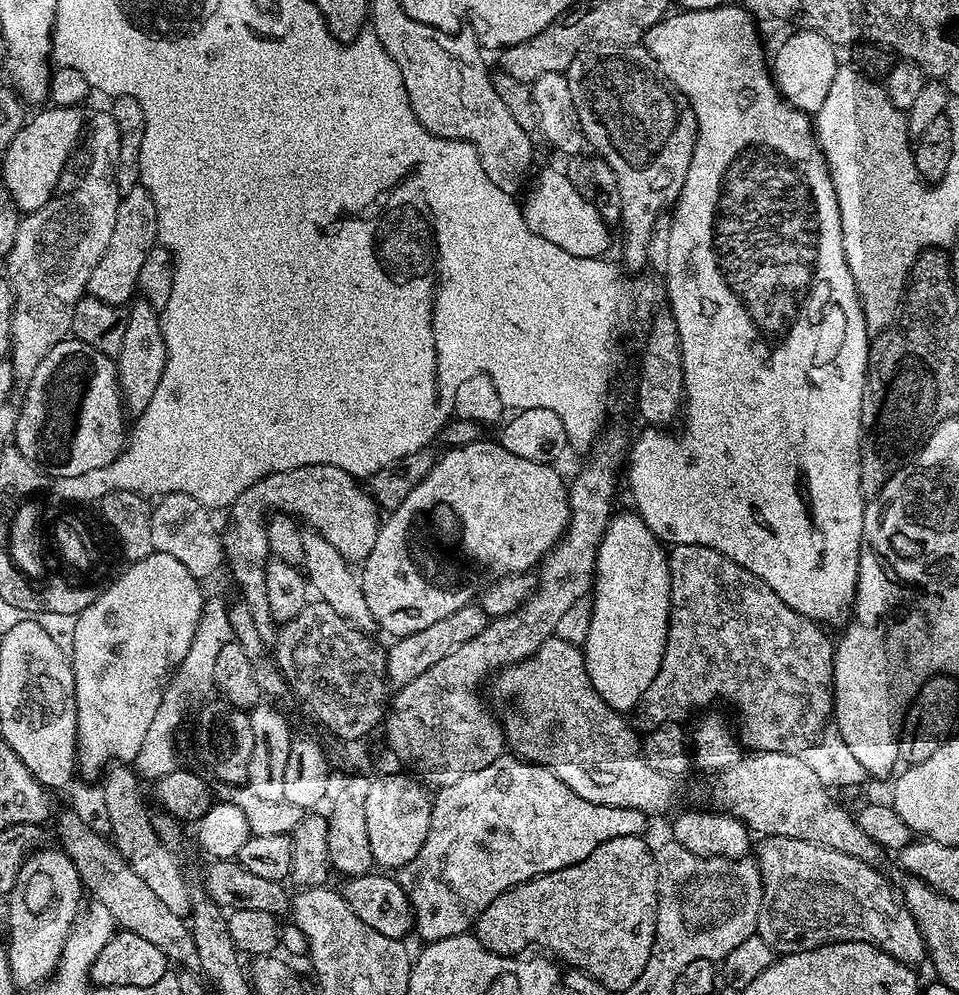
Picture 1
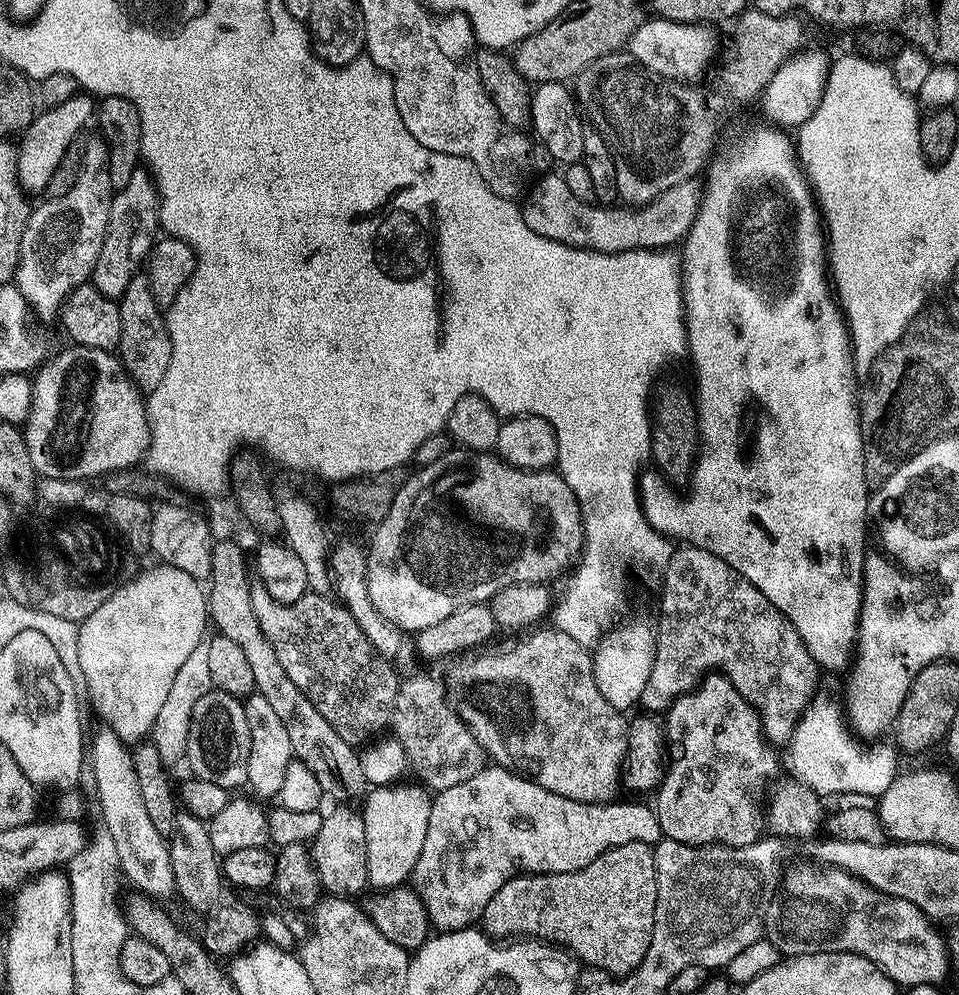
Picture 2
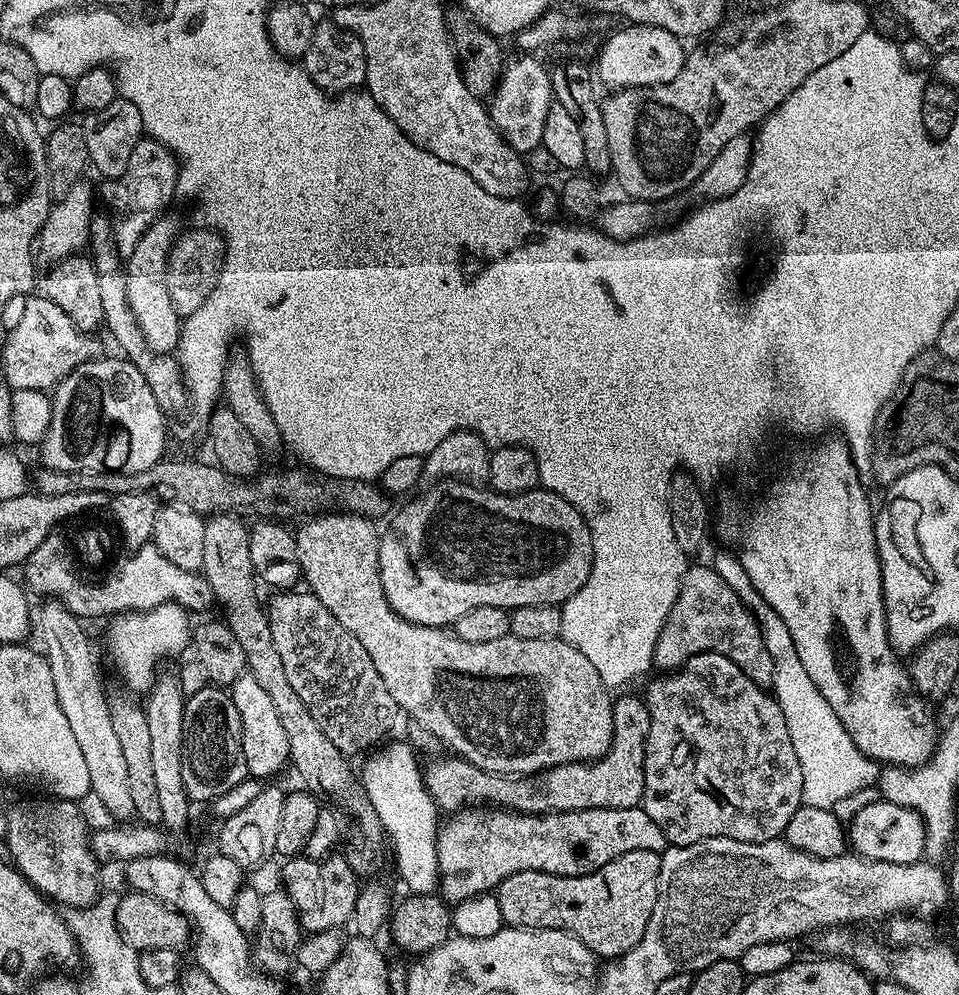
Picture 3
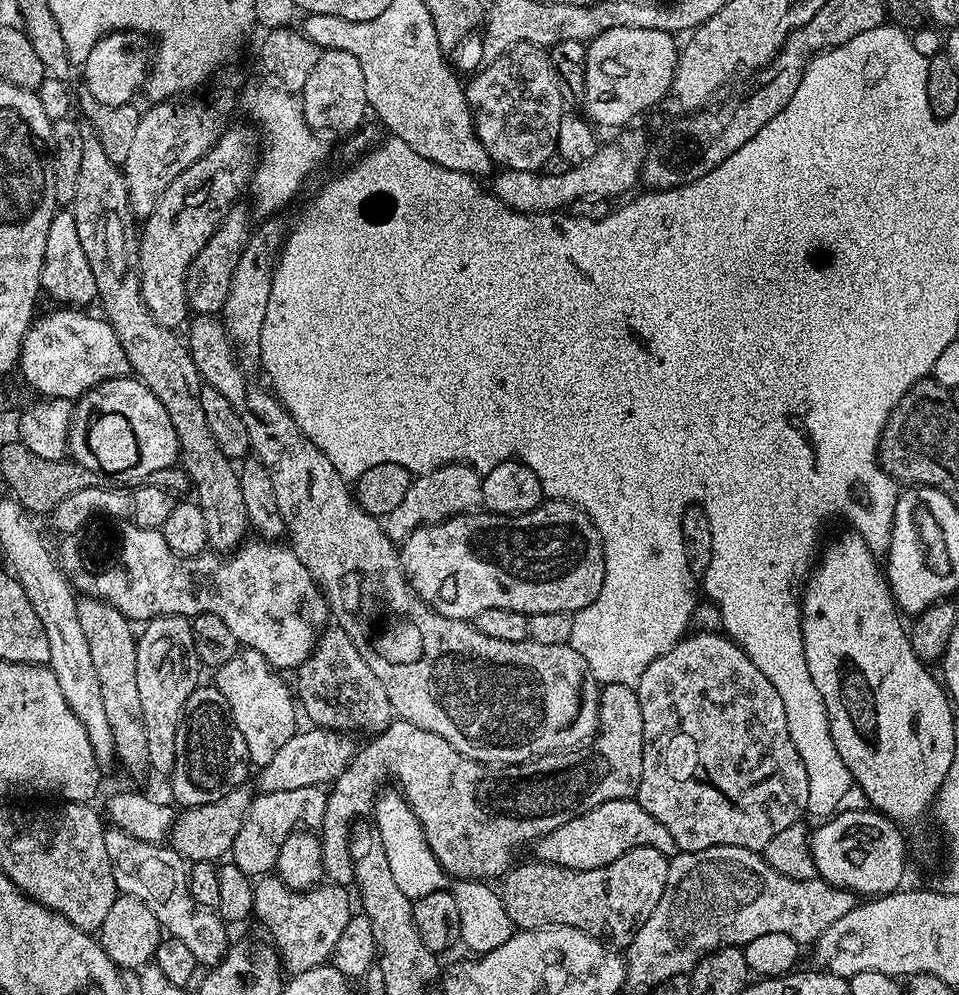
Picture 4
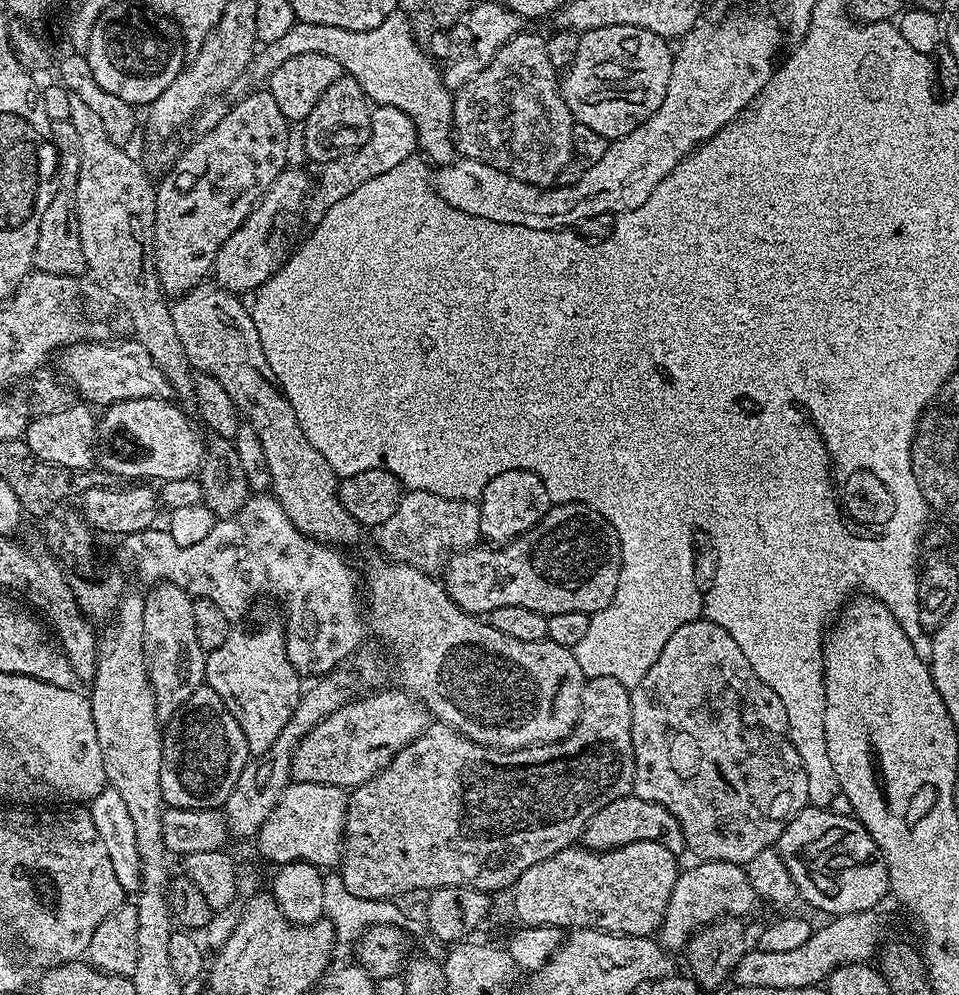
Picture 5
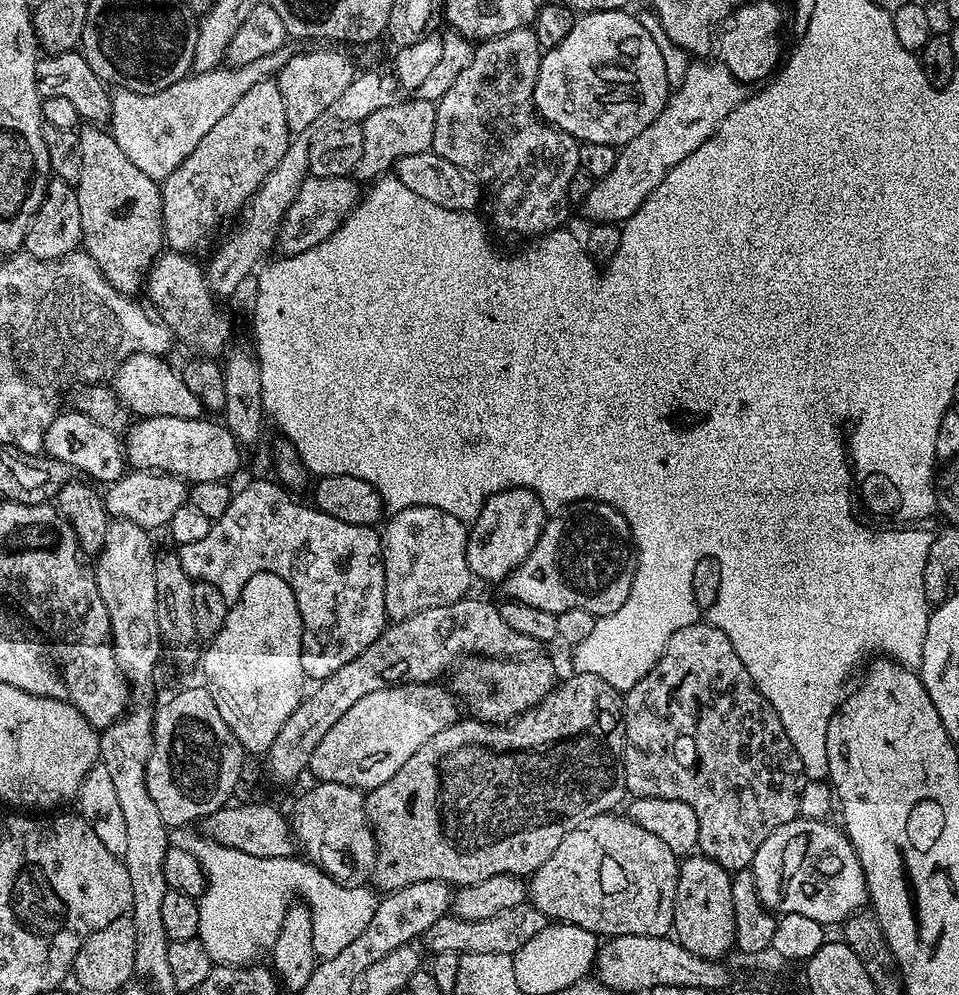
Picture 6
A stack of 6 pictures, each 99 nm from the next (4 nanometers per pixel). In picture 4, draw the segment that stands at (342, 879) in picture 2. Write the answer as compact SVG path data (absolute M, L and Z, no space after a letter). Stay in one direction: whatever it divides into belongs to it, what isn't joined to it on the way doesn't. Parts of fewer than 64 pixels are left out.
M275 875L259 877L254 884L252 911L255 919L268 924L271 943L283 961L283 971L295 974L329 963L338 938L342 938L342 930L346 930L346 922L350 922L354 914L354 900L348 897L349 889L342 884L321 882L302 892L281 891L280 900L276 900L276 888Z

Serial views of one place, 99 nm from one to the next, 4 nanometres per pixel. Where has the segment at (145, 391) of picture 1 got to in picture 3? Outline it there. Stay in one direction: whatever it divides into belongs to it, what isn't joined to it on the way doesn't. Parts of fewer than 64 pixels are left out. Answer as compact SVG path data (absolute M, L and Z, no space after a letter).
M165 214L152 223L138 238L138 246L134 246L134 254L126 257L124 273L126 274L126 298L130 302L130 310L134 310L134 322L138 322L138 330L142 332L142 338L146 338L146 346L150 346L152 352L175 353L180 347L180 325L182 317L178 310L174 310L174 305L170 302L170 290L166 290L166 270L168 269L168 259L170 250L176 244L178 229L170 218Z

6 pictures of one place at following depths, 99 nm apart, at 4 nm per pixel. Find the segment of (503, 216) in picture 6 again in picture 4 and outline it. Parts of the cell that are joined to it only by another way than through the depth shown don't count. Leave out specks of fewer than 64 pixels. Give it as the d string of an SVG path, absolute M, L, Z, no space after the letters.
M519 44L510 50L506 50L506 54L494 58L494 62L485 64L484 67L479 69L472 77L474 77L472 81L467 81L464 96L468 99L468 105L472 111L472 121L476 127L478 138L482 142L482 146L486 146L486 150L492 155L493 161L495 161L501 169L507 170L513 168L514 170L522 170L523 172L540 172L541 169L543 169L543 164L546 163L551 156L555 157L557 155L556 143L558 142L558 126L561 125L562 118L566 111L566 105L564 105L566 104L566 97L564 97L560 89L558 74L554 74L554 66L548 57L548 49L539 48L533 44Z

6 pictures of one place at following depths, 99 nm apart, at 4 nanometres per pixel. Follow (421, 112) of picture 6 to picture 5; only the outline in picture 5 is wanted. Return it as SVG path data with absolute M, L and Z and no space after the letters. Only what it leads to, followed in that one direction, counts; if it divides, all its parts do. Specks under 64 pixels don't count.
M394 106L373 107L368 140L355 152L331 164L323 165L319 169L320 173L317 174L316 180L314 176L308 197L312 200L312 204L316 204L316 208L330 210L334 202L358 190L362 182L370 182L370 178L378 178L378 174L386 174L386 170L394 170L394 166L413 159L417 148L416 127L409 116L402 114L402 110Z

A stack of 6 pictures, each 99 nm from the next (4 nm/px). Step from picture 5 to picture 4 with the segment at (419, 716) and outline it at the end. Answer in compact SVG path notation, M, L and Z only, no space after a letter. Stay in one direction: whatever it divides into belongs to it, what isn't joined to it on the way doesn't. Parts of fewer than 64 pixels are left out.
M308 726L308 729L297 730L290 738L290 742L285 742L278 754L270 758L257 772L255 787L260 792L277 792L278 790L302 790L302 786L321 786L331 785L332 781L338 778L348 768L349 762L355 758L358 751L358 744L355 744L353 737L346 732L336 732L332 728L321 728L319 726Z

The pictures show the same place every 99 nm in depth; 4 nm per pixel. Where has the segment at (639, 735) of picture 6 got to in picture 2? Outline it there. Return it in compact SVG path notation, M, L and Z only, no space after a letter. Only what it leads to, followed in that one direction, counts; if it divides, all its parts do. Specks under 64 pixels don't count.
M712 670L696 687L683 692L668 705L667 716L668 721L662 724L666 767L654 792L654 807L661 833L667 839L683 844L725 844L731 848L750 846L761 839L766 832L765 801L770 796L768 783L779 774L780 760L776 757L777 749L764 735L763 722L754 706L738 694L727 676Z

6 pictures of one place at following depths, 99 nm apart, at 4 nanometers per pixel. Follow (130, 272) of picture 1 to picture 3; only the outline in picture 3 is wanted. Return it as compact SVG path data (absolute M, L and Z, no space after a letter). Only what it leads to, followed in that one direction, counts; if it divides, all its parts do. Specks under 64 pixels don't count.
M142 138L134 151L130 153L130 163L126 165L126 174L115 181L116 193L112 196L112 237L116 243L118 254L122 258L134 254L134 246L138 246L138 238L146 234L148 227L165 215L172 196L177 195L176 175L180 165L176 155L166 145L155 138Z

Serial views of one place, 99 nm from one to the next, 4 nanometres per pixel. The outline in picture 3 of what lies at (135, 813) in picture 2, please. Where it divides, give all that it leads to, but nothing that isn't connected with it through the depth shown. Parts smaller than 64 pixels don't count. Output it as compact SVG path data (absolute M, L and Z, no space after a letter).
M51 598L45 599L38 616L40 636L44 639L42 651L48 657L50 672L54 674L55 689L58 690L58 704L66 722L70 722L70 731L74 734L82 750L82 759L90 770L91 792L102 798L117 821L124 822L134 813L134 798L130 798L130 785L126 771L126 758L114 731L108 705L109 693L104 692L104 680L100 677L100 668L96 665L96 656L92 653L92 644L84 633L85 625L64 604Z

